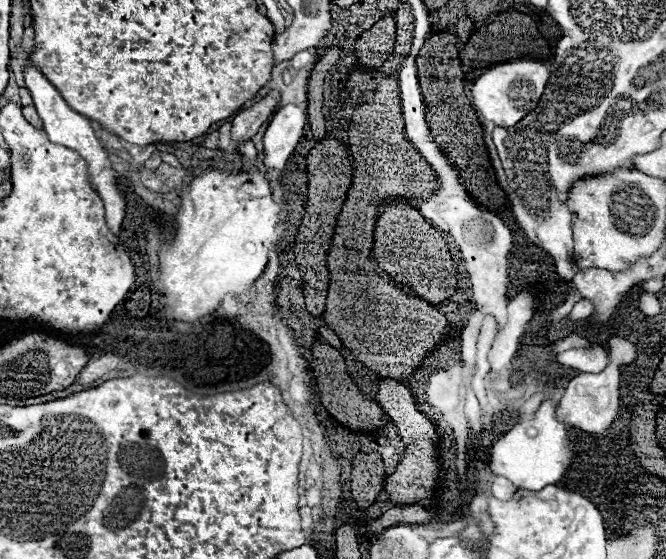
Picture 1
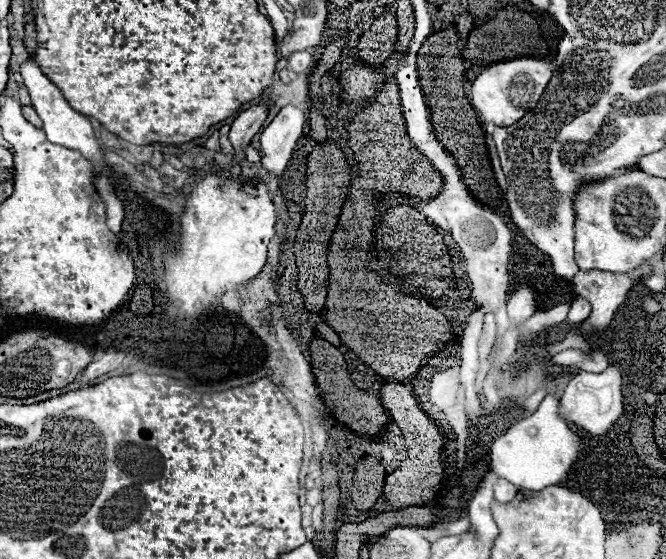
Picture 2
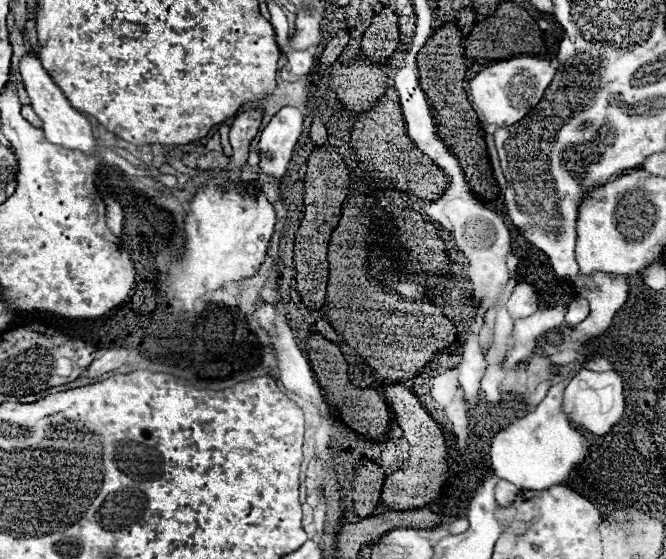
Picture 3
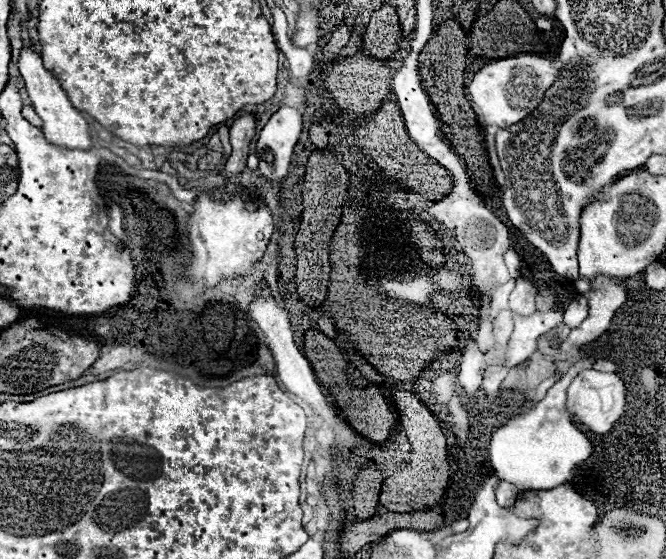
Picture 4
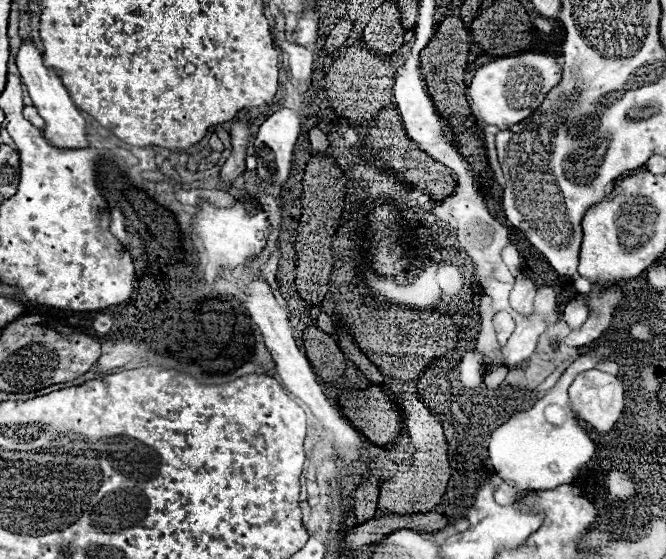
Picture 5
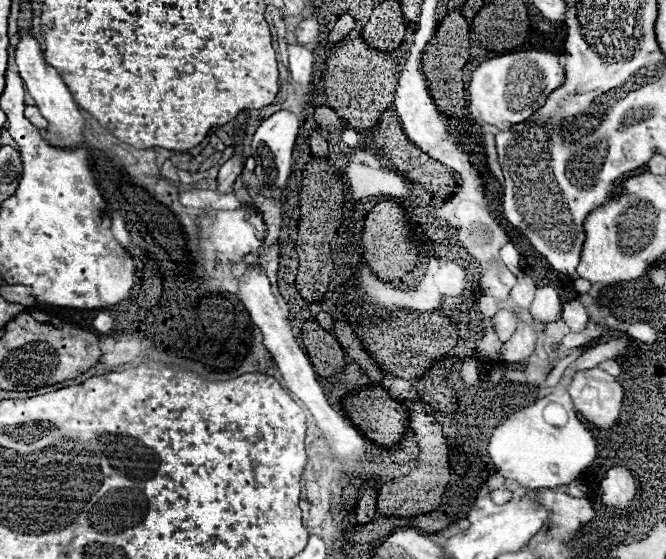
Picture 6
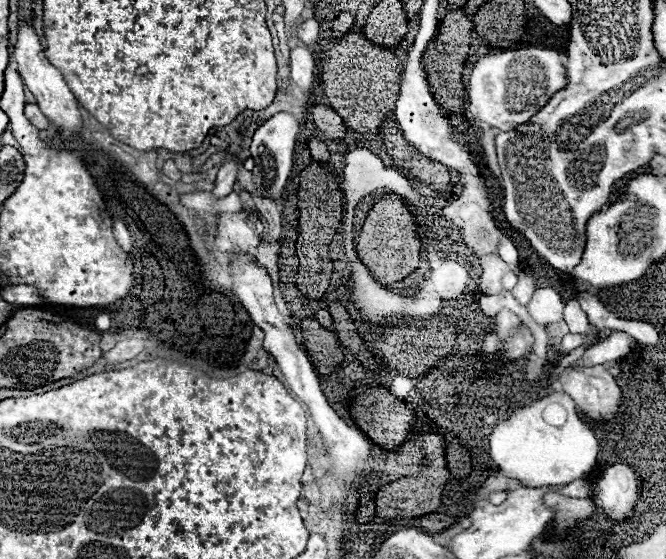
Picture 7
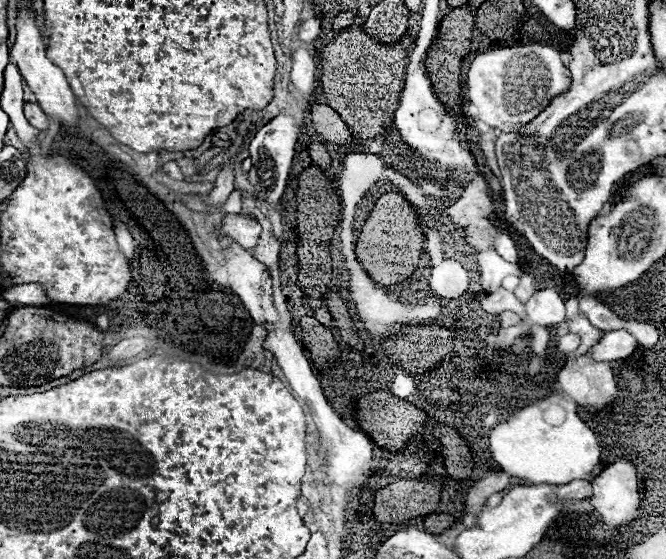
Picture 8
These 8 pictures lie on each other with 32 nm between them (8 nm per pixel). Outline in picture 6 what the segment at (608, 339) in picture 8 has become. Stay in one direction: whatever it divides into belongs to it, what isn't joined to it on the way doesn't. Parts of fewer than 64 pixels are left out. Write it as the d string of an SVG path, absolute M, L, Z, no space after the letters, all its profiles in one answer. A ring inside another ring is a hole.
M616 336L604 344L588 348L574 364L566 368L564 378L548 396L536 400L528 408L514 412L506 422L502 422L492 432L488 452L494 466L504 478L516 480L518 484L522 484L522 488L556 488L570 484L572 480L580 478L582 472L588 470L598 452L596 440L592 432L578 420L572 406L572 398L566 394L566 384L570 382L576 370L594 368L600 362L622 356L628 350L628 344L630 344L628 336Z

